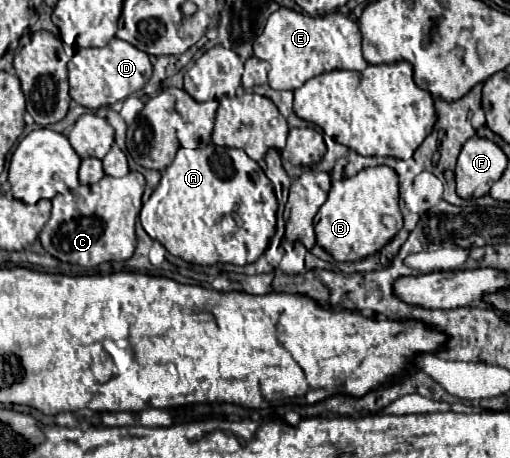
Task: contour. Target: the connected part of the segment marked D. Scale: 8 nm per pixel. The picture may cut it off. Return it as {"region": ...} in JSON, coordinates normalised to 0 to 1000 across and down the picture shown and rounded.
{"region":[[[218,85],[206,103],[153,105],[143,129],[133,138],[135,207],[143,221],[171,238],[214,234],[233,216],[245,216],[257,203],[269,203],[284,190],[296,168],[300,142],[292,120],[273,111],[249,90]]]}

